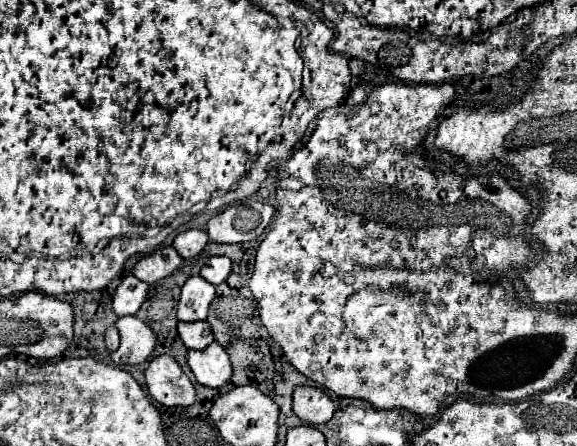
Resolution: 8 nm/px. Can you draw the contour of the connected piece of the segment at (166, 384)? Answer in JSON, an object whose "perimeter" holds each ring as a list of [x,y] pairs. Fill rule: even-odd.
{"perimeter":[[[158,355],[146,369],[146,385],[152,399],[166,407],[188,407],[196,401],[196,389],[184,377],[180,365],[170,355]]]}

